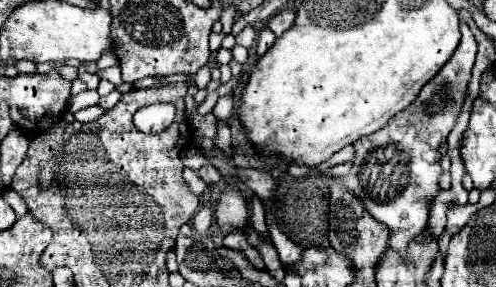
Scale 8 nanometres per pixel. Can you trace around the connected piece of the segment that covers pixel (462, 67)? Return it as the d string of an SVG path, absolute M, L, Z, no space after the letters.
M461 23L461 35L461 43L453 57L419 91L413 103L401 113L393 115L393 119L389 119L389 123L377 133L361 137L357 143L353 143L353 165L351 171L343 177L345 189L365 205L367 213L375 221L387 225L389 247L399 255L405 255L409 243L425 231L433 201L441 193L439 177L443 175L443 169L439 165L439 149L445 145L447 135L457 123L467 97L471 67L477 55L477 41L465 23Z

